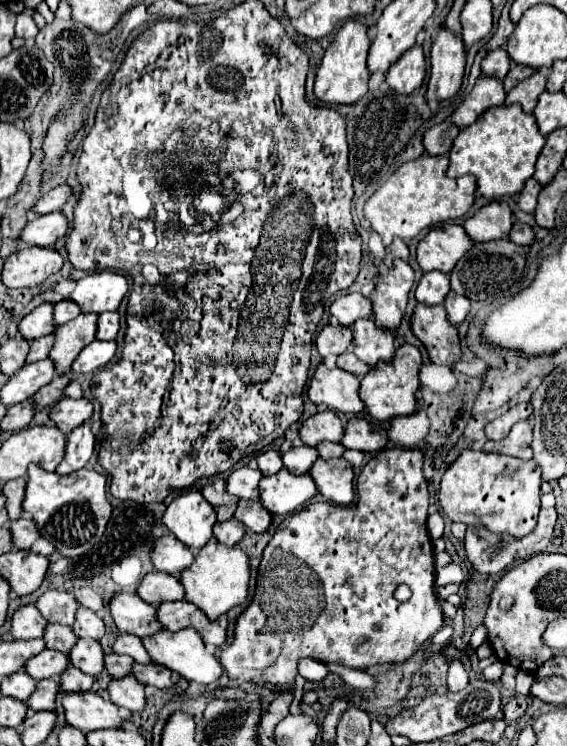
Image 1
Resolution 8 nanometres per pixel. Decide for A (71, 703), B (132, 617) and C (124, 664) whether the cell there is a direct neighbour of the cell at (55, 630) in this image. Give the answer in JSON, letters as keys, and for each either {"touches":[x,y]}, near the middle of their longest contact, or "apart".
{"A":"apart","B":"apart","C":"apart"}

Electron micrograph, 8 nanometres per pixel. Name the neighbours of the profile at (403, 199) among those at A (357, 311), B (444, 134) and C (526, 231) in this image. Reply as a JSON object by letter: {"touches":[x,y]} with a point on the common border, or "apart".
{"A":"apart","B":{"touches":[438,155]},"C":"apart"}

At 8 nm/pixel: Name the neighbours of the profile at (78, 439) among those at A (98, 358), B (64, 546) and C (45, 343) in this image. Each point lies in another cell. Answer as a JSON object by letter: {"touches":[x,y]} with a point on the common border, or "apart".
{"A":"apart","B":{"touches":[69,473]},"C":"apart"}

